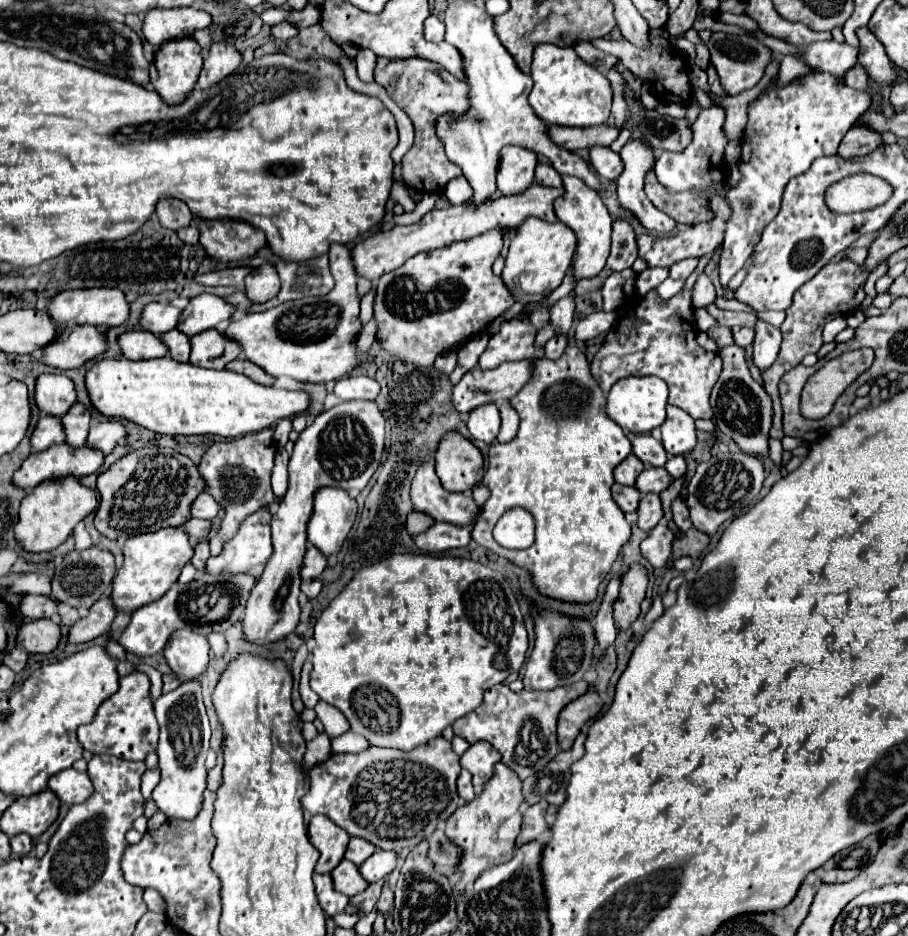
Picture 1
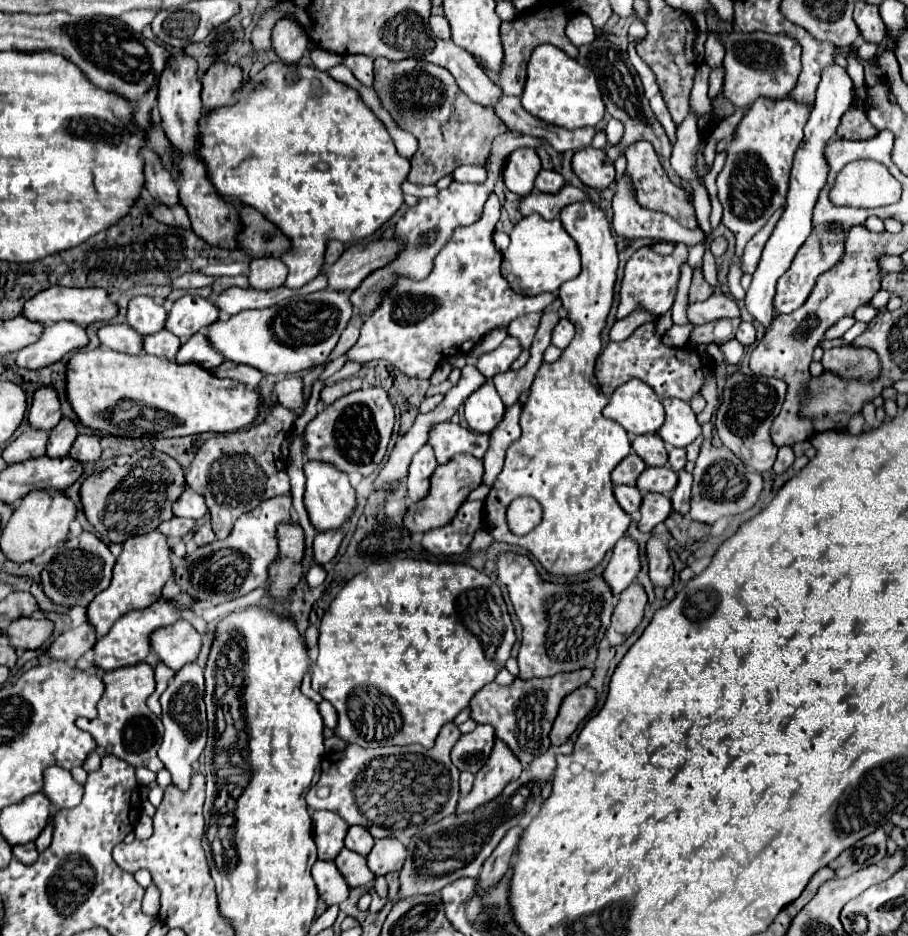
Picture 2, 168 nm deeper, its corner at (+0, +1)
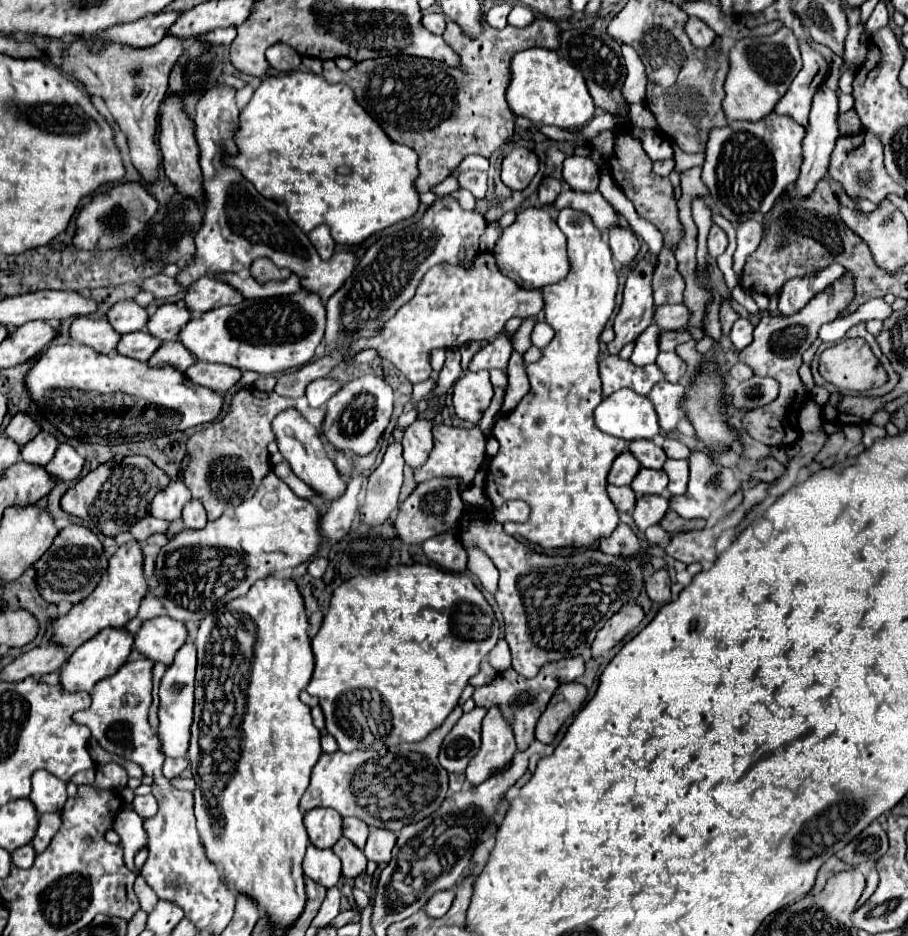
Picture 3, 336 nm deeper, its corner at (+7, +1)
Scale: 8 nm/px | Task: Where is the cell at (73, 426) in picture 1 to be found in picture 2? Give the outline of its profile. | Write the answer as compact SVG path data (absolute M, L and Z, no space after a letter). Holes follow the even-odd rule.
M62 417L60 423L50 431L50 439L48 439L48 449L46 455L48 457L64 457L70 453L72 443L78 437L78 429L76 423L68 417Z

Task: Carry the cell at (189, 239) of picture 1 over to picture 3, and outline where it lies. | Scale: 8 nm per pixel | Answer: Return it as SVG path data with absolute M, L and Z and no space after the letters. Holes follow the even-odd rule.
M139 181L117 183L107 191L99 191L93 195L91 203L83 205L75 219L77 231L73 235L73 245L83 251L119 249L137 237L137 233L145 227L145 221L155 215L157 207L157 199Z

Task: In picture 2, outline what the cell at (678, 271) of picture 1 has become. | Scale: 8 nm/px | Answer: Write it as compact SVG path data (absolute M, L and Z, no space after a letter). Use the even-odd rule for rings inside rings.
M678 243L674 253L668 257L660 257L660 255L652 253L648 247L638 249L628 259L628 263L624 267L624 277L622 277L622 285L620 285L620 303L618 303L616 317L622 319L638 307L648 309L654 315L662 315L664 311L668 311L674 303L674 295L676 295L678 279L680 279L680 269L686 263L686 259L688 259L688 247L682 243Z

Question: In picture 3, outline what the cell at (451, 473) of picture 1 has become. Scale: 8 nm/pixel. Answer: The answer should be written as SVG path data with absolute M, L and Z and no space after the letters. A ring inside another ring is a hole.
M431 479L427 483L417 485L415 491L401 503L393 525L403 543L421 545L423 541L431 539L435 535L453 531L459 523L463 509L465 509L465 505L461 501L457 479Z

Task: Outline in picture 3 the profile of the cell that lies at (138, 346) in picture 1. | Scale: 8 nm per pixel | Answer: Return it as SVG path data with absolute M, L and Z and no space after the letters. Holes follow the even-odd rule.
M77 317L71 327L69 335L73 343L87 345L99 353L111 353L115 351L115 345L119 341L119 333L109 327L107 319L91 319L91 317Z

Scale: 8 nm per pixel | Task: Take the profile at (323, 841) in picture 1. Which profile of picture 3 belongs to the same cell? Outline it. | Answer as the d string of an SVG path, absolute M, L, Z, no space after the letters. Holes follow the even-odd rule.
M311 809L305 813L305 829L315 847L327 849L343 835L343 819L333 809Z

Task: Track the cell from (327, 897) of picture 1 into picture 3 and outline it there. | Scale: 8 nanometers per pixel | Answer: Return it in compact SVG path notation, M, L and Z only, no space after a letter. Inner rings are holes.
M309 845L303 859L303 873L329 889L335 887L341 877L341 861L333 849L317 849Z

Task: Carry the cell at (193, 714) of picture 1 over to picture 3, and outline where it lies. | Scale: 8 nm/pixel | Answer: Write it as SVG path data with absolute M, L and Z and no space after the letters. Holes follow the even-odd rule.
M187 641L175 655L175 661L167 667L163 679L161 679L161 687L159 687L159 739L163 743L161 751L165 753L165 757L183 757L187 755L187 747L189 747L189 727L191 727L191 719L193 719L193 683L195 683L195 643Z

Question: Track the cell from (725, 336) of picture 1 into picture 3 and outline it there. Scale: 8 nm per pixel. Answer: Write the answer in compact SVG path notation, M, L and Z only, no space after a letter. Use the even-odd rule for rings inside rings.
M679 329L679 331L663 331L659 335L659 351L673 351L683 341L685 341L683 329Z

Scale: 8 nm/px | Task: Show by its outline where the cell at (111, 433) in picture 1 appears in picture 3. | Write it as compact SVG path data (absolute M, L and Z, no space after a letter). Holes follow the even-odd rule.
M67 443L59 445L55 457L51 459L49 465L45 465L45 471L57 481L73 481L79 477L81 469L83 469L83 463L85 459Z

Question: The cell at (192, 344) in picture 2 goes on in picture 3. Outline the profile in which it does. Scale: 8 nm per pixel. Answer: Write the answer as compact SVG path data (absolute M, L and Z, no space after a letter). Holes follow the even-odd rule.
M167 341L159 347L157 353L153 353L153 359L149 359L149 367L177 367L177 371L185 371L191 363L193 363L193 355L189 355L189 351L185 351L185 347L179 341Z

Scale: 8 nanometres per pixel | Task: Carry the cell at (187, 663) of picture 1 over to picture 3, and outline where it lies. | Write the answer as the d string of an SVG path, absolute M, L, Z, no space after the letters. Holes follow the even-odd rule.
M153 617L143 621L141 629L135 635L133 649L137 649L141 655L171 665L175 653L187 639L187 629L181 621L163 617Z

